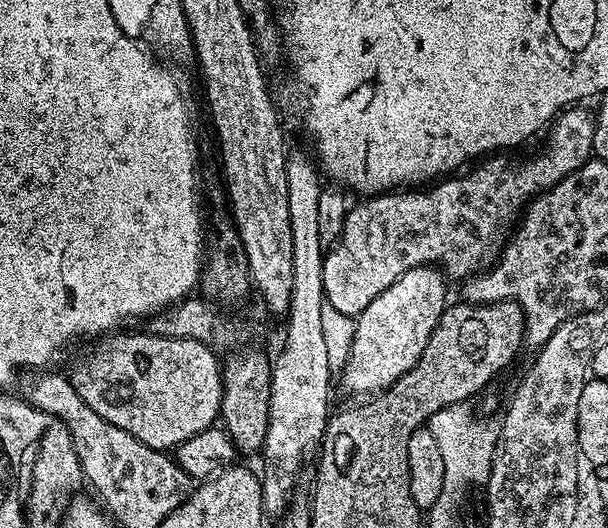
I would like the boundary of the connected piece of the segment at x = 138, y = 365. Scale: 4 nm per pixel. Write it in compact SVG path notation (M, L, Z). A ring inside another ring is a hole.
M115 333L110 337L100 338L96 342L100 343L87 355L87 367L75 367L69 372L73 389L77 389L77 397L81 397L81 401L85 401L85 405L89 405L89 409L93 409L93 413L97 413L97 417L109 421L109 425L117 425L117 429L123 429L125 433L129 433L137 441L149 445L154 451L164 453L179 447L193 436L200 435L202 431L206 431L208 427L212 426L219 419L219 406L221 405L221 397L223 396L223 372L220 360L215 360L215 355L210 351L209 348L211 347L206 342L199 342L193 339L170 339L169 337L157 336L150 333L143 333L143 335L119 334L123 333Z

